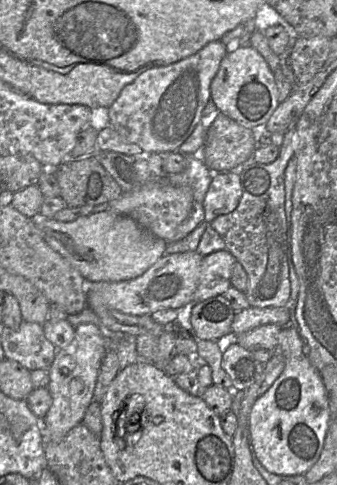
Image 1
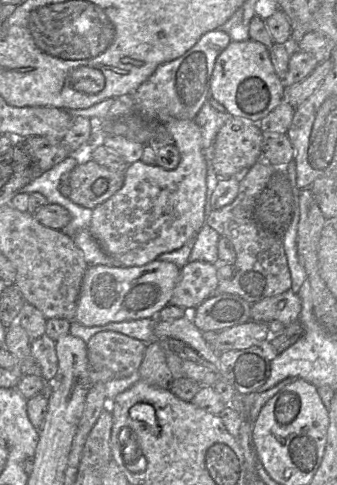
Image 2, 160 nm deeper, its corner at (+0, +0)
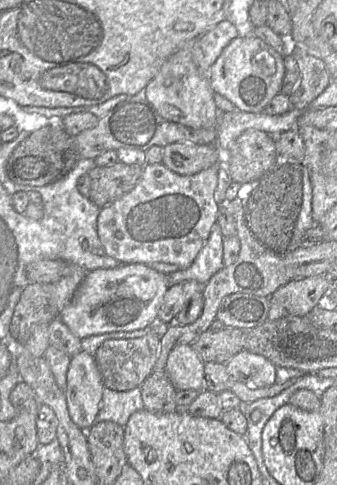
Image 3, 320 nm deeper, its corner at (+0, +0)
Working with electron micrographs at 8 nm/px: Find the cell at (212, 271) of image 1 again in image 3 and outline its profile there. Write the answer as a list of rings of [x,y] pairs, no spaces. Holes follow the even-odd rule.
[[[187,280],[170,286],[164,295],[157,322],[174,323],[183,306],[196,294],[203,293],[203,285],[194,280]]]

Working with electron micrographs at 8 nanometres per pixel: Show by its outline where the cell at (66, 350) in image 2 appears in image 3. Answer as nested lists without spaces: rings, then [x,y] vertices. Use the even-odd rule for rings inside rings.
[[[83,350],[71,358],[65,389],[73,422],[87,432],[101,408],[104,384],[95,358]]]

